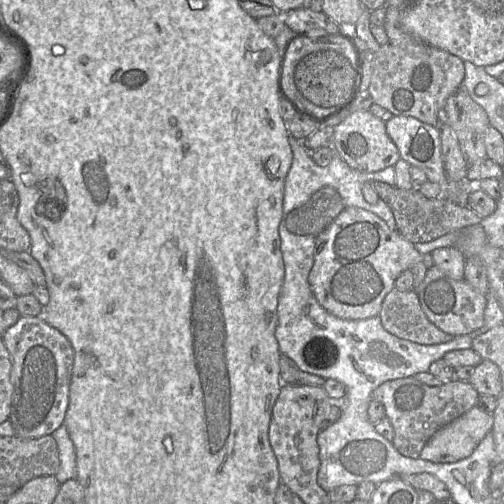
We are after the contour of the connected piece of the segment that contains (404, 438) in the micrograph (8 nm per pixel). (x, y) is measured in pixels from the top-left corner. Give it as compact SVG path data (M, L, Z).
M413 376L389 380L379 385L372 398L384 405L393 430L393 446L405 457L417 459L428 440L441 428L477 405L479 393L468 382L452 379L441 386L428 386Z

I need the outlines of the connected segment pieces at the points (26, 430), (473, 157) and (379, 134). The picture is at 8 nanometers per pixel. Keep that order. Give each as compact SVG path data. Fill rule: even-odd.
M20 316L18 321L2 335L12 362L10 373L13 385L12 404L9 421L15 436L34 439L52 434L62 424L69 404L69 388L73 370L74 350L59 330L49 325L42 316Z
M464 87L453 93L447 100L443 110L445 124L449 125L458 139L461 151L470 165L476 164L487 158L484 138L490 127L490 122L485 110L469 96Z
M369 110L350 114L334 129L333 150L352 169L373 173L395 166L400 160L396 145L386 132L385 122L375 117Z

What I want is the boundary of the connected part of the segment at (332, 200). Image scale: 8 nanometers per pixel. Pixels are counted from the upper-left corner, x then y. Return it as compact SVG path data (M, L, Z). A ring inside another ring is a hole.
M325 186L316 191L304 205L289 212L285 220L286 227L296 235L317 237L344 208L338 191Z

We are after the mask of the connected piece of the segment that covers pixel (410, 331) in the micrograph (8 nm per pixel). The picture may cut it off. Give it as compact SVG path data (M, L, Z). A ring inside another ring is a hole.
M394 287L385 296L378 316L384 329L401 339L433 345L453 338L427 318L414 289L400 291Z

